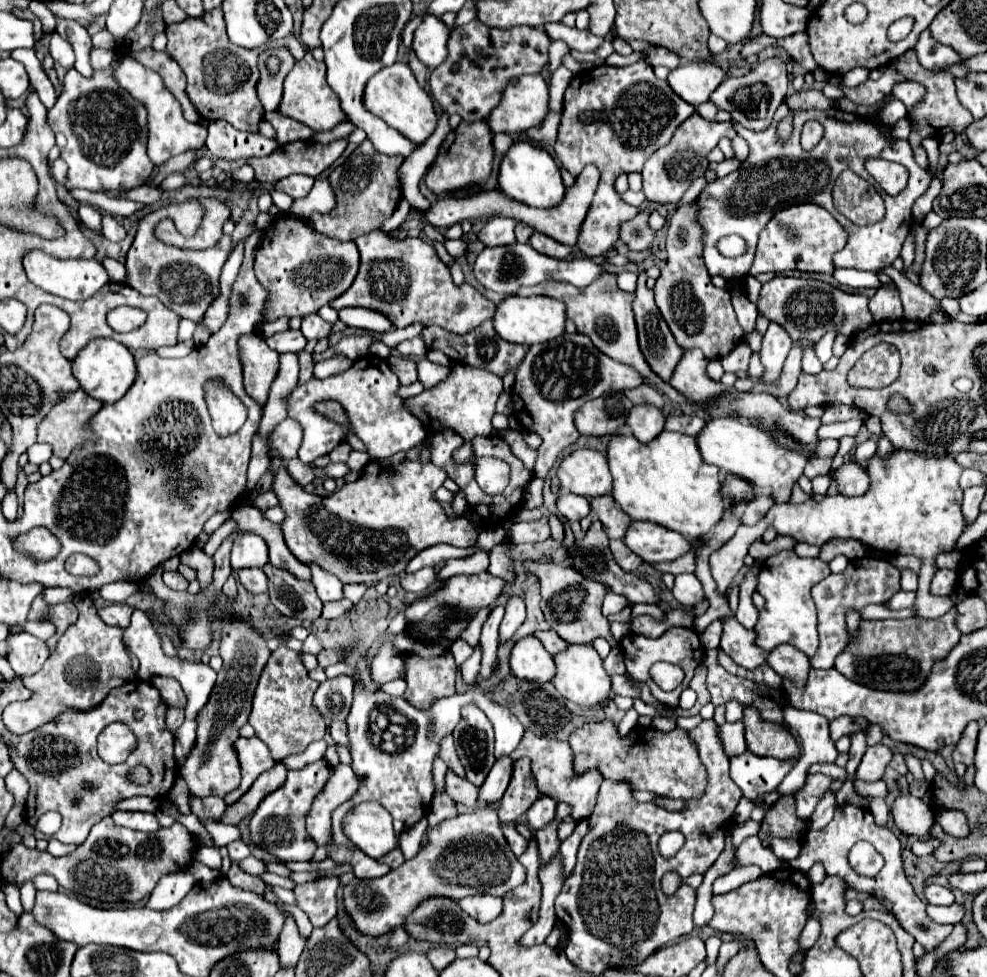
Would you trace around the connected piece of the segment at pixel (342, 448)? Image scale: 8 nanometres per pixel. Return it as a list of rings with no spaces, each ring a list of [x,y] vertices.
[[[343,442],[335,447],[329,454],[331,462],[346,463],[351,452],[351,447]]]

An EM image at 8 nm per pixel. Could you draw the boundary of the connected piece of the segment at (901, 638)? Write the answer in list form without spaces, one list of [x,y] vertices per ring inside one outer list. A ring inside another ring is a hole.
[[[953,607],[937,619],[861,619],[857,635],[849,635],[847,647],[837,655],[835,669],[847,679],[871,689],[883,691],[911,691],[917,689],[931,671],[933,661],[943,659],[961,639],[957,627],[957,609]]]

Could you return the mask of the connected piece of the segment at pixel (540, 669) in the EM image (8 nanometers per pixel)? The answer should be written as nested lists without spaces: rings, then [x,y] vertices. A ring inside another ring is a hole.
[[[531,635],[519,639],[513,645],[509,667],[515,677],[535,681],[535,683],[547,683],[555,675],[553,655],[547,653],[543,645]]]

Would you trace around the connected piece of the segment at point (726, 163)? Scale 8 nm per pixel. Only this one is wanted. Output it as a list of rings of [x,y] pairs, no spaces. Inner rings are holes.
[[[735,158],[725,159],[719,163],[710,163],[708,170],[712,170],[716,173],[718,178],[722,178],[729,173],[737,171],[741,166],[741,162]]]

